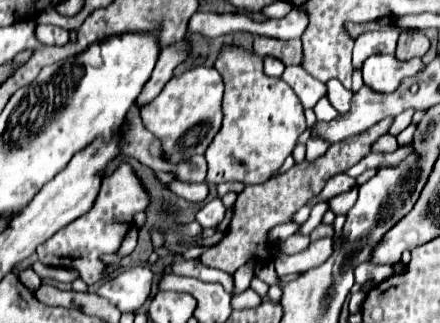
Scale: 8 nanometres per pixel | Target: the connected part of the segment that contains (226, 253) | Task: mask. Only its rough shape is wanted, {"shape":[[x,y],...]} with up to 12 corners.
{"shape":[[393,117],[239,193],[199,261],[235,273],[271,261],[269,231],[361,161]]}

